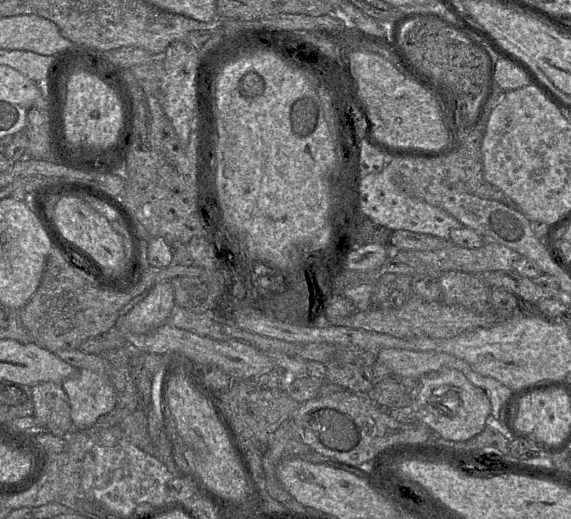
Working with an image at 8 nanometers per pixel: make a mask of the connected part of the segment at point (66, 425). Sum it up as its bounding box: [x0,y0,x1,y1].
[31,382,73,437]

